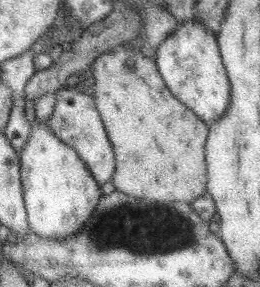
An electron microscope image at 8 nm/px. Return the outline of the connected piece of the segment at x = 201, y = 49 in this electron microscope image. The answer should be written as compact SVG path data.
M186 20L157 46L155 55L158 74L178 101L207 125L222 116L230 102L230 84L214 33L200 22Z

